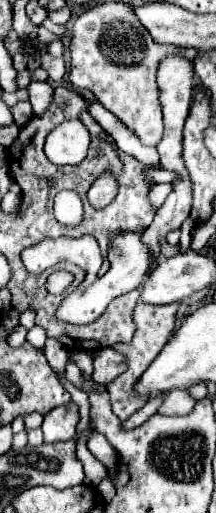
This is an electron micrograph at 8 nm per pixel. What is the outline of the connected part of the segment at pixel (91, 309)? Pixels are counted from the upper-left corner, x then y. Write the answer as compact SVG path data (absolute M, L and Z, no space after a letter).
M119 232L115 236L115 240L111 240L107 244L107 258L109 258L109 272L105 276L85 276L85 280L81 282L81 286L77 290L73 290L63 302L61 306L57 308L57 318L63 320L63 322L71 322L71 324L89 324L93 320L97 320L103 310L107 308L107 304L125 294L125 292L131 292L135 288L139 288L147 276L147 272L153 268L153 260L155 256L151 254L149 246L143 242L141 238L143 234L141 232Z

